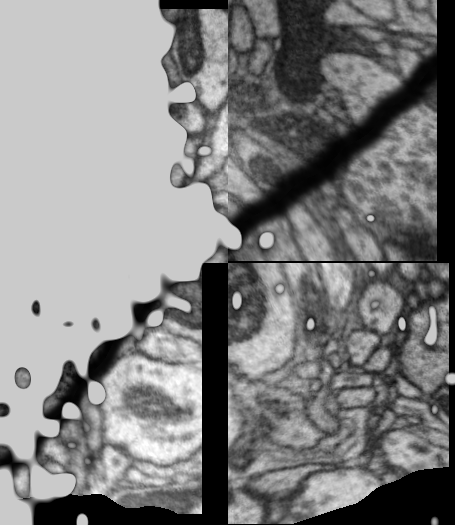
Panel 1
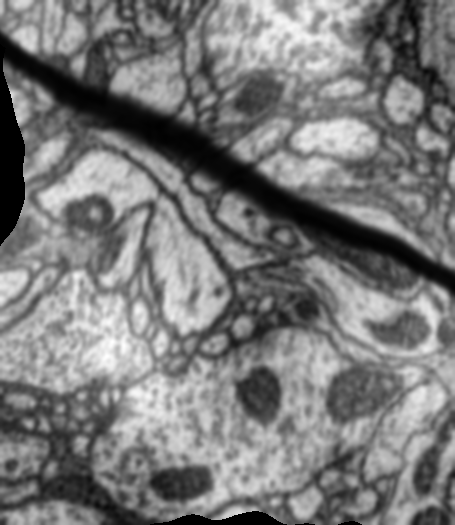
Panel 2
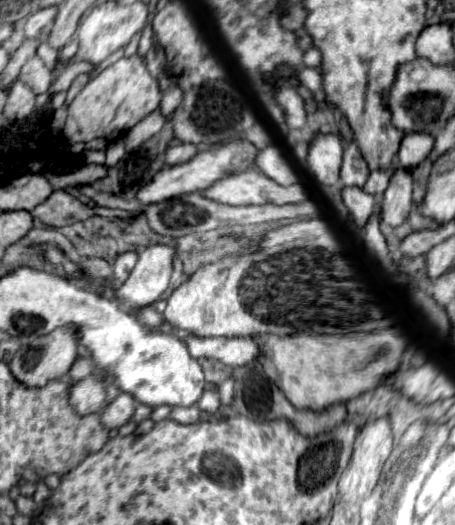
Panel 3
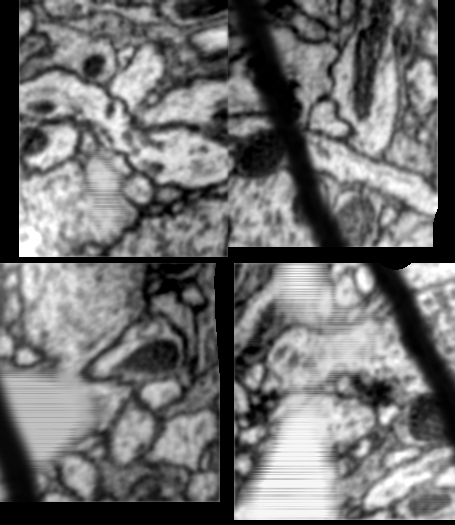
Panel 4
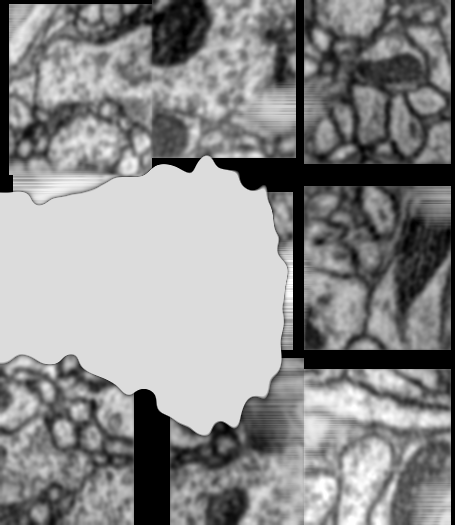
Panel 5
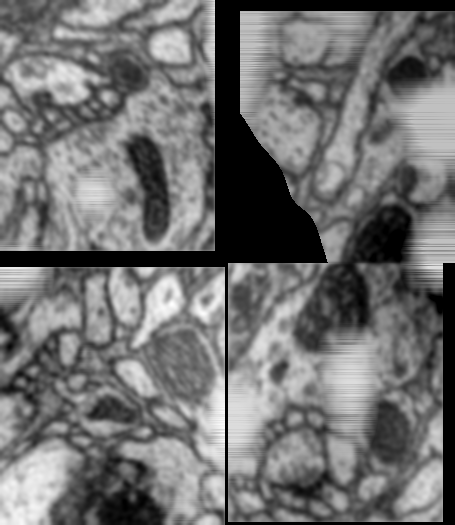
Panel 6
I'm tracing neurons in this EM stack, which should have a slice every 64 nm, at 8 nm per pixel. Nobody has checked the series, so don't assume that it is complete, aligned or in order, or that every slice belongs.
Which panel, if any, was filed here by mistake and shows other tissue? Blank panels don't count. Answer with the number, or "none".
none

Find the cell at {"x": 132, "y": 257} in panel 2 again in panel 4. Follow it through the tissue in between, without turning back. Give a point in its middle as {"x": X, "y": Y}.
{"x": 45, "y": 147}

